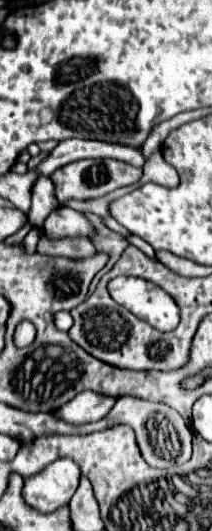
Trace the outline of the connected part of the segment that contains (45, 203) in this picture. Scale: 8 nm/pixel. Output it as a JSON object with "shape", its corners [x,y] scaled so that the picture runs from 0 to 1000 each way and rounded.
{"shape":[[[179,330],[142,363],[151,363],[151,390],[142,390],[132,412],[151,424],[198,424],[208,412],[226,409],[226,401],[245,401],[264,390],[283,390],[264,379],[264,367],[255,367],[245,337]]]}

